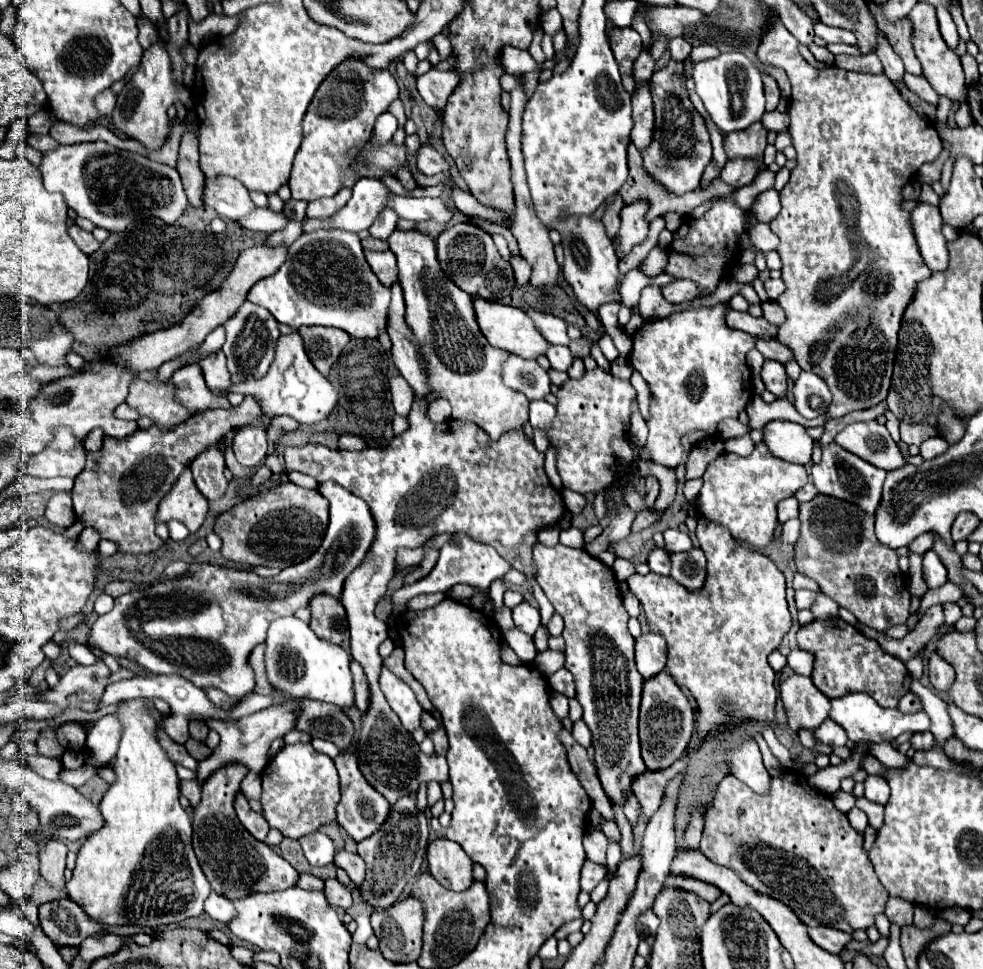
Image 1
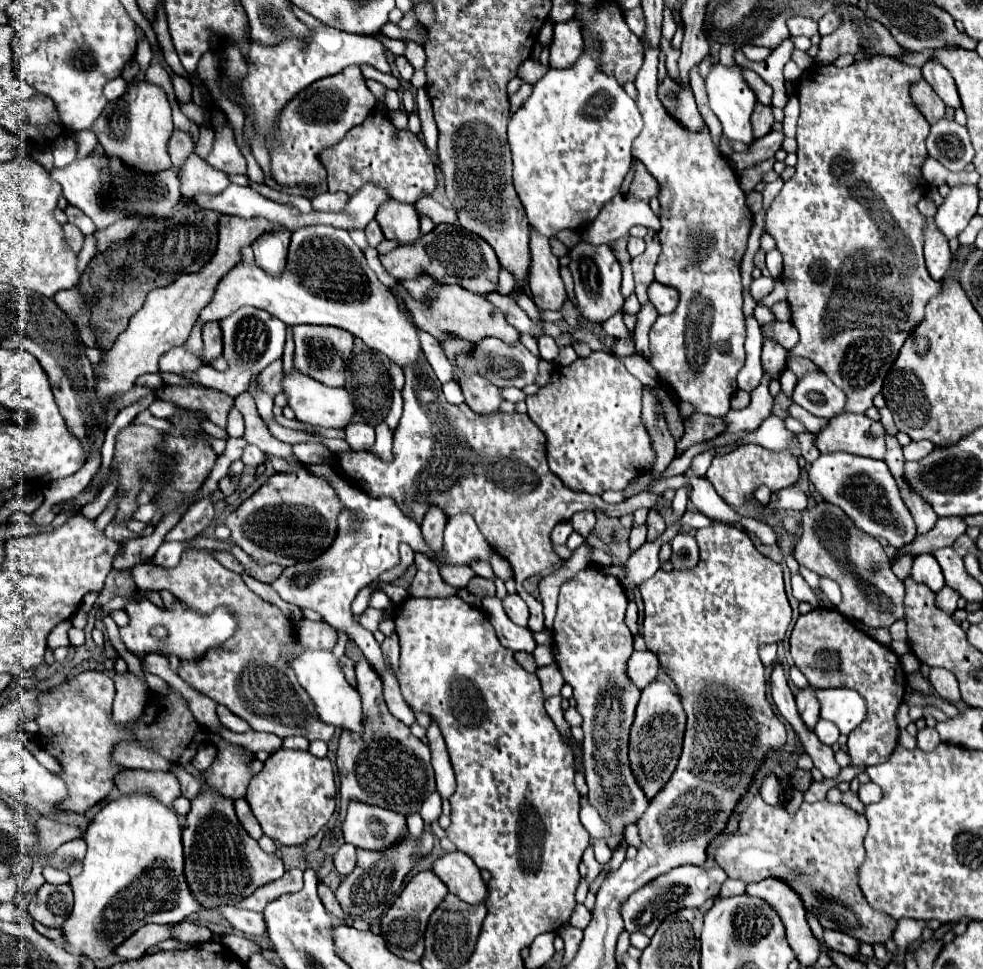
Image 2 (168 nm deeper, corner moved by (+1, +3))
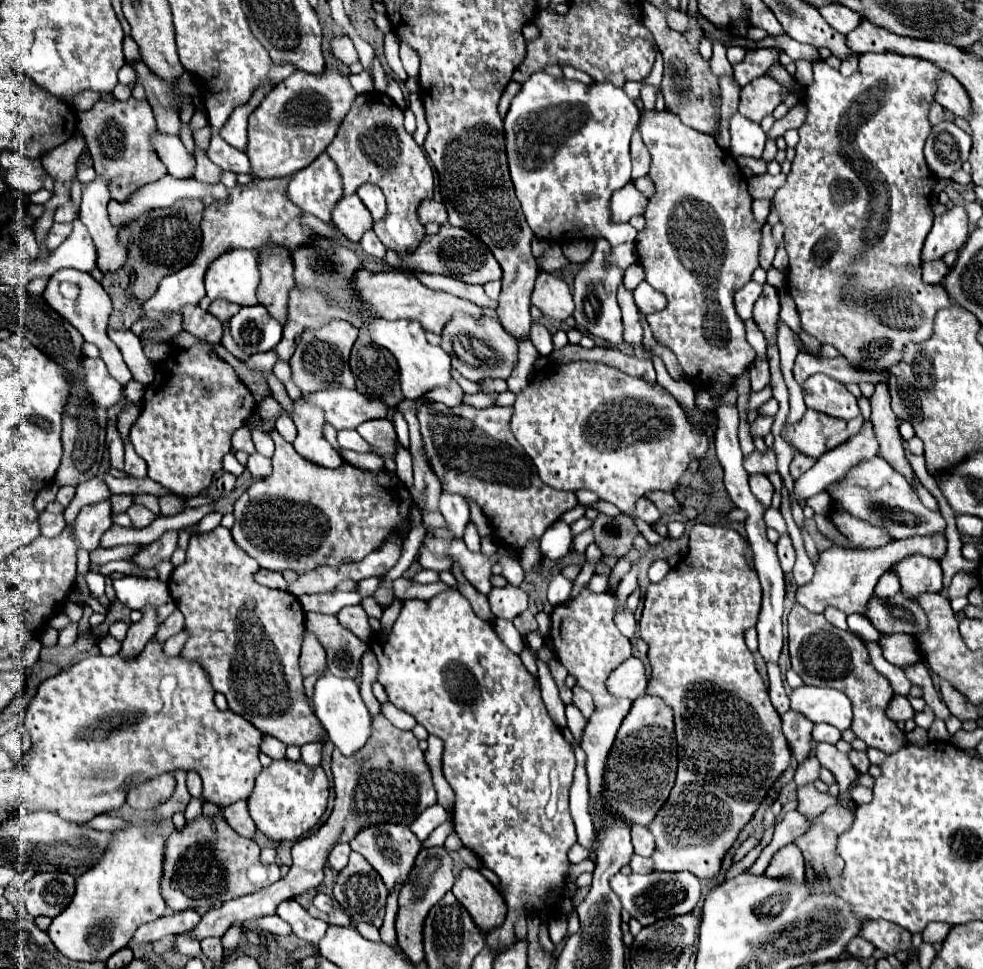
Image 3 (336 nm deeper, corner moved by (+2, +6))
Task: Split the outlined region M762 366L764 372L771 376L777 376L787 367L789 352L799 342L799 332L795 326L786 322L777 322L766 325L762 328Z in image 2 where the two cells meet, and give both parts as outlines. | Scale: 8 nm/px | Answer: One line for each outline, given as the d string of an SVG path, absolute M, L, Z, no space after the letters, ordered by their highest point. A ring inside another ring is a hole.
M777 320L775 323L766 325L762 328L762 334L777 340L777 343L781 344L788 353L797 345L800 338L799 332L790 321L779 322Z
M764 336L761 354L764 372L770 373L773 377L777 376L786 369L788 358L788 351L777 343L777 340Z

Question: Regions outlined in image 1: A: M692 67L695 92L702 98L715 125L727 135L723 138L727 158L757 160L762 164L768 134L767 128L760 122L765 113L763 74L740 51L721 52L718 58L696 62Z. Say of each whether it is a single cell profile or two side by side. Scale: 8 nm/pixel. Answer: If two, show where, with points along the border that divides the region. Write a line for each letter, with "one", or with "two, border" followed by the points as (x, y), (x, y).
A: two, border (759, 121), (752, 123), (744, 129), (731, 131), (727, 135)

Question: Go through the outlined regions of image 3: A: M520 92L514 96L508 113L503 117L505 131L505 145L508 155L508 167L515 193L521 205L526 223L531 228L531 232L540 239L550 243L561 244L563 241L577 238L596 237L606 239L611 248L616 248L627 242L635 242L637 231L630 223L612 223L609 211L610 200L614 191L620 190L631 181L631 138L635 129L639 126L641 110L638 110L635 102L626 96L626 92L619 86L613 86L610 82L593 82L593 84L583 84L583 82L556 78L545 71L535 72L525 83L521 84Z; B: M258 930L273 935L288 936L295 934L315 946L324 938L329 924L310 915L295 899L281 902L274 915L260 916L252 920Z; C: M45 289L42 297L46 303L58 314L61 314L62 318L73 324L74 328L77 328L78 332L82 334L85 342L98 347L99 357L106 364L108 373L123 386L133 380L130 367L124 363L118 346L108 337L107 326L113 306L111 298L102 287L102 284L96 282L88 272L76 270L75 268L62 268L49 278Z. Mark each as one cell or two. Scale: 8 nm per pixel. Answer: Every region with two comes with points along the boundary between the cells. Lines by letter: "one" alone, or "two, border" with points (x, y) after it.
A: one
B: two, border (275, 913), (289, 924), (292, 933)
C: one

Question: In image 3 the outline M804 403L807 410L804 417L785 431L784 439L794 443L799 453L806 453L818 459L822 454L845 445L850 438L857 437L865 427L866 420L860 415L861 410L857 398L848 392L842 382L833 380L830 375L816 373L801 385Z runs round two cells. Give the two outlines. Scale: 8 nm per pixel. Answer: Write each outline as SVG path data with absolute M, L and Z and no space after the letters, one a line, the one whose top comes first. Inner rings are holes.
M816 373L808 377L801 388L807 409L841 420L851 420L861 414L857 398L830 375Z
M807 409L804 417L785 431L784 439L793 442L799 453L818 459L822 454L845 445L850 438L857 437L865 423L861 415L851 420L841 420Z

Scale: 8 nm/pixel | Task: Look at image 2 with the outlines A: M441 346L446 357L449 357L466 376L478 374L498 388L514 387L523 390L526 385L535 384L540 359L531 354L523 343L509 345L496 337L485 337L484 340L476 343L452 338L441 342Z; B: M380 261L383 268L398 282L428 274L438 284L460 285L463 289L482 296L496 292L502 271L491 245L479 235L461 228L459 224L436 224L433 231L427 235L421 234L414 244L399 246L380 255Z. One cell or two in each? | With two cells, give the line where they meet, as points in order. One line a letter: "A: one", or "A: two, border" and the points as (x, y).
A: two, border (474, 343), (469, 351), (460, 352), (455, 357), (455, 362)
B: one

